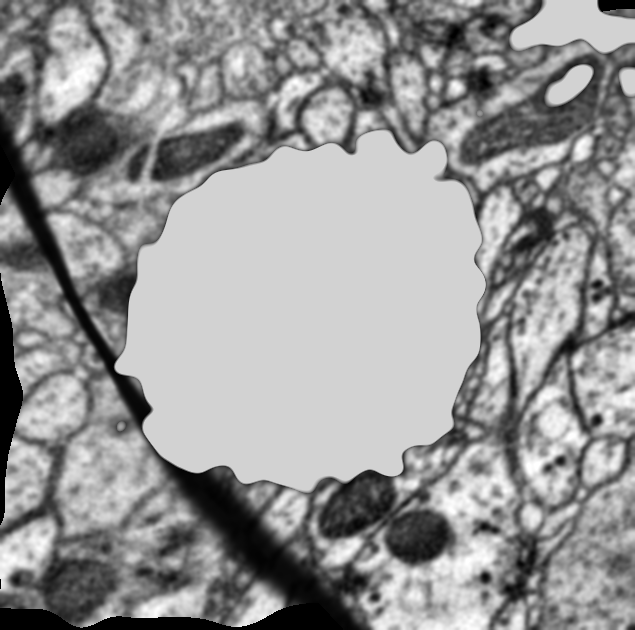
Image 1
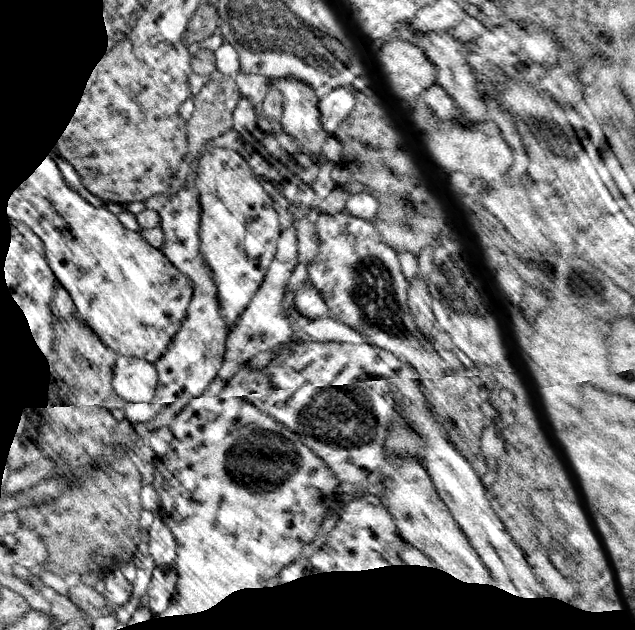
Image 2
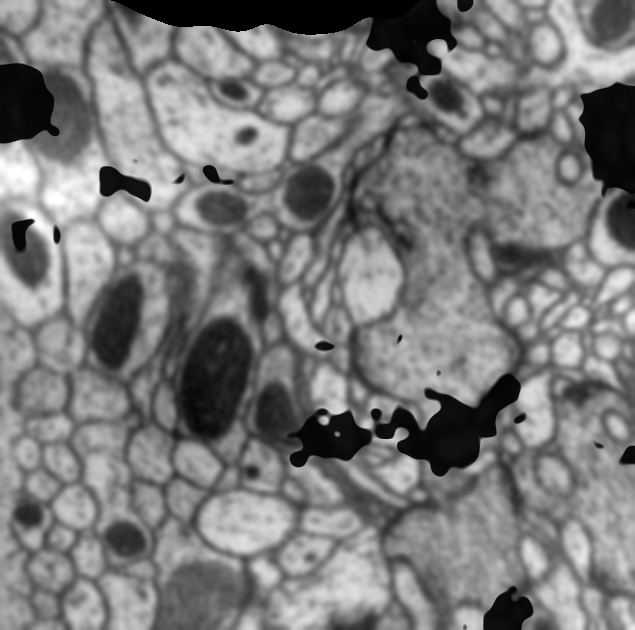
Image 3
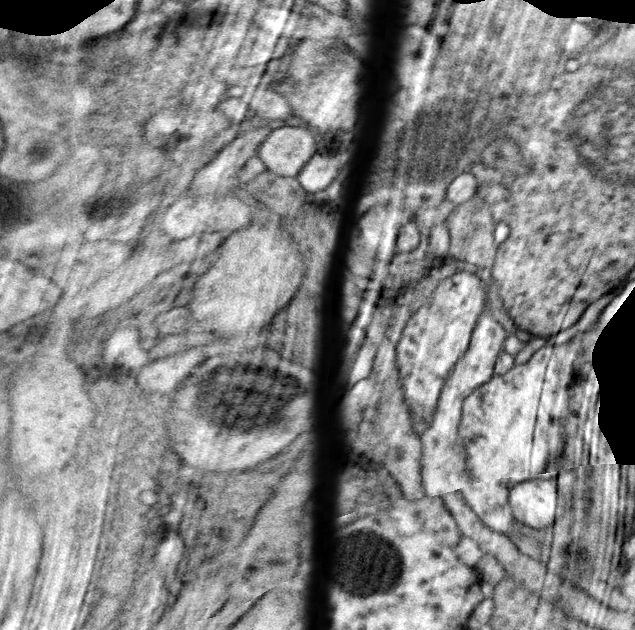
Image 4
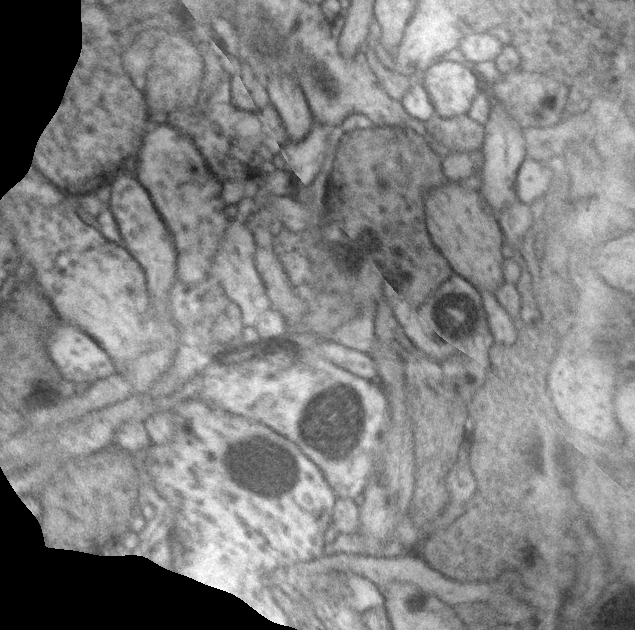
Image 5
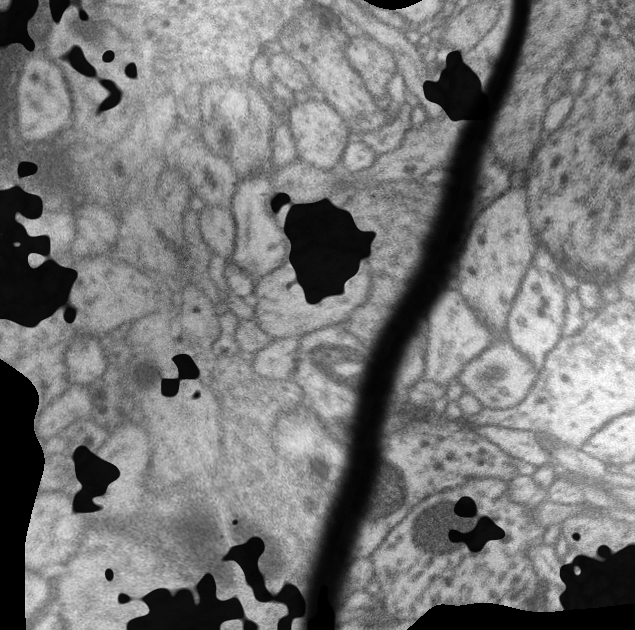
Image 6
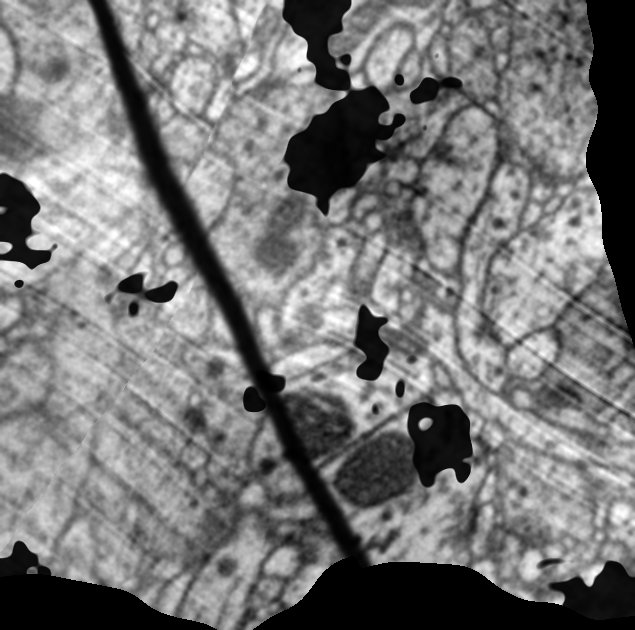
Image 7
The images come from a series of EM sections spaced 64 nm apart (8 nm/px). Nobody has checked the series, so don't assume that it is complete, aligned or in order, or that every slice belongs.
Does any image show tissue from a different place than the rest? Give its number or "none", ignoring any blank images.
3

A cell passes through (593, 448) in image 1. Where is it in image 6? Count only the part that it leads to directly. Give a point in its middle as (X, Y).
(619, 445)

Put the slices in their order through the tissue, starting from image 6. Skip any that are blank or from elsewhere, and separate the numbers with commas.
6, 5, 7, 4, 2, 1

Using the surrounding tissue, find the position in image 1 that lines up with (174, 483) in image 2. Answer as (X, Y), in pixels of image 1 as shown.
(506, 563)

